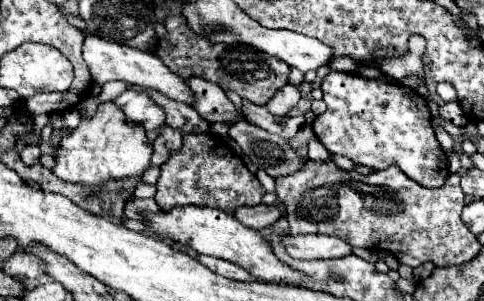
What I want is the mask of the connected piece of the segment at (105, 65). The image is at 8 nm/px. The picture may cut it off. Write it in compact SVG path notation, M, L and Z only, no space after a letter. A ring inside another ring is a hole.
M85 34L83 58L85 58L87 66L89 66L89 72L91 72L93 80L97 80L97 84L105 84L109 80L123 80L123 82L129 82L129 84L155 88L155 90L163 92L165 96L169 96L171 100L179 100L179 102L185 102L185 104L191 104L191 100L193 100L193 94L185 86L183 78L169 72L169 68L155 54L137 50L137 48L131 48L131 46L125 46L125 44L107 42L103 38Z

